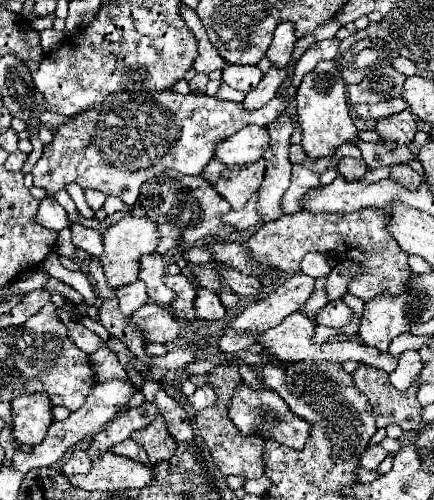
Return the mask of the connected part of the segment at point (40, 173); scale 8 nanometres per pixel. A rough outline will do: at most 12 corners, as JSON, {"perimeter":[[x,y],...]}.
{"perimeter":[[340,41],[312,43],[260,109],[120,91],[68,117],[32,167],[134,205],[140,185],[200,175],[216,141],[284,113]]}

